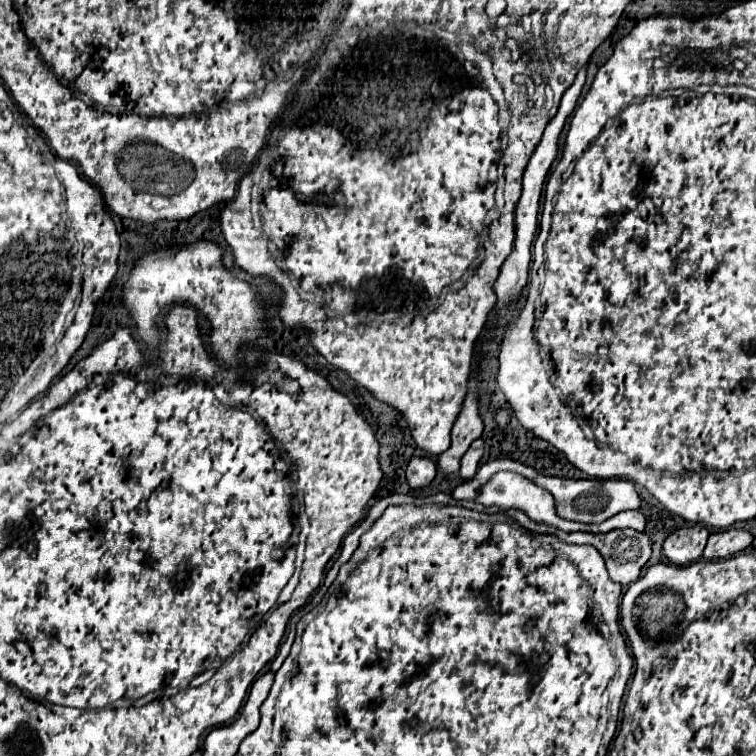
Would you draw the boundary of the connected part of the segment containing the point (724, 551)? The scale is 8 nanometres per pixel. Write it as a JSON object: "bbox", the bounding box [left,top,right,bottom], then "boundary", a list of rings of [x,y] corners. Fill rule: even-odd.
{"bbox":[703,529,751,559],"boundary":[[[725,529],[725,531],[717,531],[709,535],[707,547],[703,551],[705,559],[725,559],[731,557],[735,553],[739,553],[741,549],[745,549],[751,543],[751,533],[743,531],[743,529]]]}

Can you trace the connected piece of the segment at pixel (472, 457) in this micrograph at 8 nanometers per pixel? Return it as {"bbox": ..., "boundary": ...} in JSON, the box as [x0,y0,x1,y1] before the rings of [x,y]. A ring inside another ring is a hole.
{"bbox":[459,439,483,481],"boundary":[[[477,439],[477,441],[469,447],[469,451],[463,455],[463,459],[461,459],[459,477],[461,477],[463,481],[471,481],[471,477],[475,475],[479,463],[481,463],[481,457],[483,457],[483,441]]]}

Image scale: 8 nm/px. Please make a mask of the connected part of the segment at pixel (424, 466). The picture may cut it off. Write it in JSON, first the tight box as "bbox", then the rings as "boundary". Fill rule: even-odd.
{"bbox":[407,457,437,489],"boundary":[[[413,457],[407,465],[407,481],[411,489],[427,487],[437,473],[437,465],[429,457]]]}

